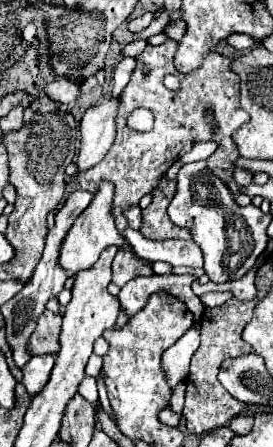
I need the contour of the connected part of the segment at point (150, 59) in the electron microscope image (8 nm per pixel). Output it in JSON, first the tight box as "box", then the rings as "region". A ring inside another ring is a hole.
{"box":[77,41,249,211],"region":[[[165,41],[157,47],[147,45],[145,51],[137,55],[137,67],[133,71],[129,85],[121,95],[121,105],[117,109],[115,143],[95,167],[77,175],[81,189],[87,189],[89,193],[95,193],[103,179],[115,183],[113,207],[119,211],[139,205],[139,199],[151,193],[157,181],[167,173],[167,169],[177,159],[181,159],[197,141],[215,141],[219,145],[217,151],[207,159],[209,169],[223,181],[233,179],[233,169],[235,161],[239,159],[239,151],[231,139],[231,133],[249,119],[249,115],[239,107],[239,75],[231,71],[231,59],[217,53],[209,53],[203,65],[197,67],[195,71],[179,73],[173,65],[175,51],[177,43]],[[167,73],[179,77],[181,81],[179,91],[165,89],[163,77]],[[139,107],[145,107],[155,115],[155,127],[151,129],[151,133],[139,133],[127,127],[127,117],[131,115],[133,109]],[[207,109],[211,109],[215,115],[217,131],[213,131],[209,127],[209,121],[205,119]]]}

